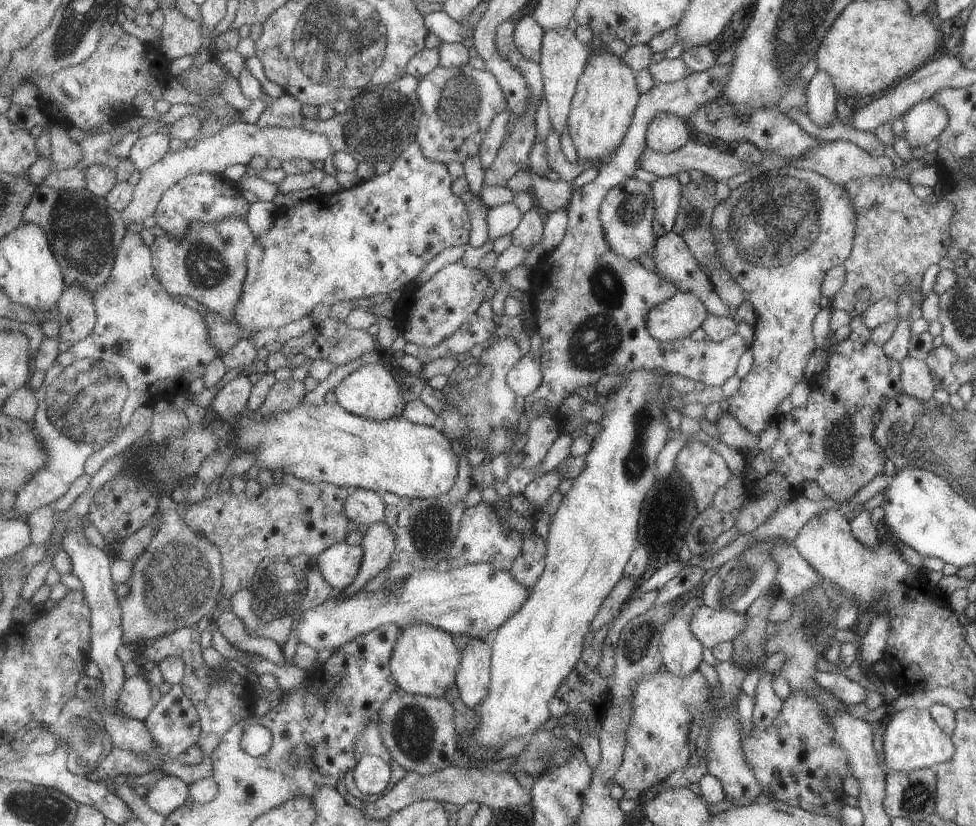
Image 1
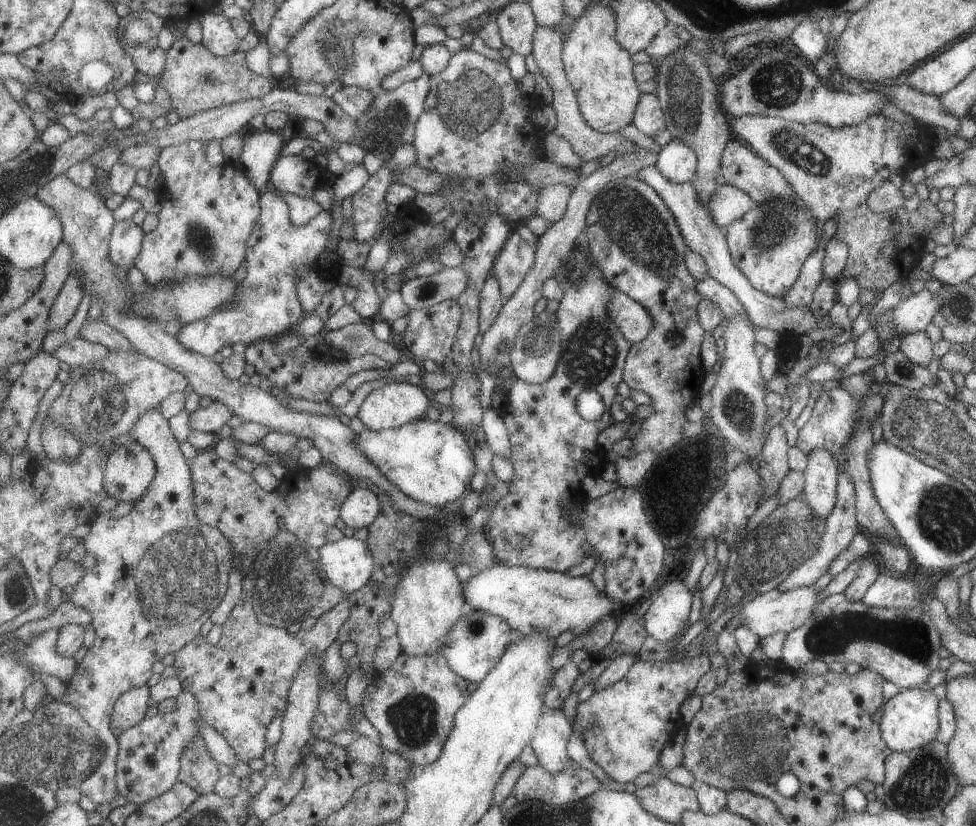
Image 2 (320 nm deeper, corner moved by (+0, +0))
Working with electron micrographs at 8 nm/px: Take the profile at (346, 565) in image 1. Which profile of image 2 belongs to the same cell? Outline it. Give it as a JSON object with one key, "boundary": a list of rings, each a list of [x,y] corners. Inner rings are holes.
{"boundary":[[[344,537],[328,542],[319,550],[329,582],[345,594],[352,596],[371,579],[375,562],[367,541]]]}

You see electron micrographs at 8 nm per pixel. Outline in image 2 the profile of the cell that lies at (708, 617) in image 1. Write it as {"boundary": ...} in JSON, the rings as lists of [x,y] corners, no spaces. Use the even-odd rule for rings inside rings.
{"boundary":[[[803,586],[795,590],[781,592],[777,589],[761,593],[752,600],[744,603],[733,617],[738,617],[740,626],[751,631],[757,638],[769,636],[777,631],[789,633],[799,628],[823,600],[813,586]]]}

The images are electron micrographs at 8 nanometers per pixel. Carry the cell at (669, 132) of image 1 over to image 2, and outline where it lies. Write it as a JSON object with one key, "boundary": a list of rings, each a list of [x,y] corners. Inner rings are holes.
{"boundary":[[[641,94],[632,124],[637,131],[650,138],[668,128],[665,126],[668,123],[664,121],[664,109],[660,107],[659,99],[655,94]]]}

